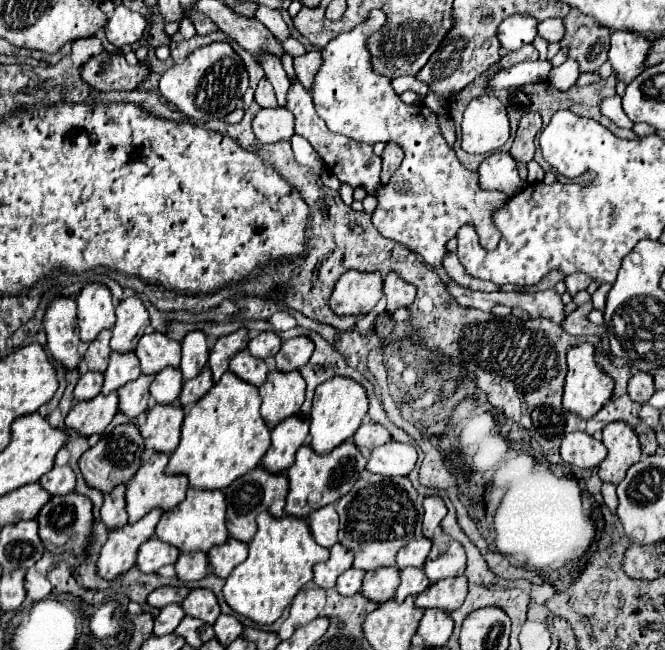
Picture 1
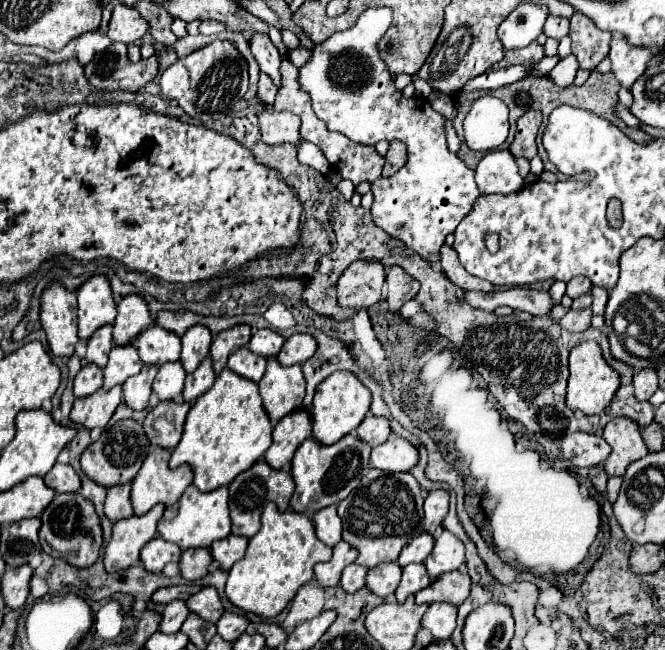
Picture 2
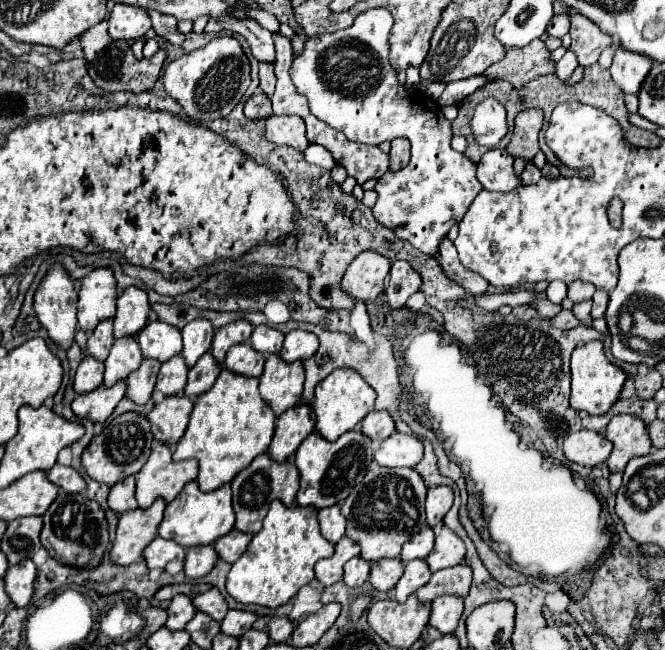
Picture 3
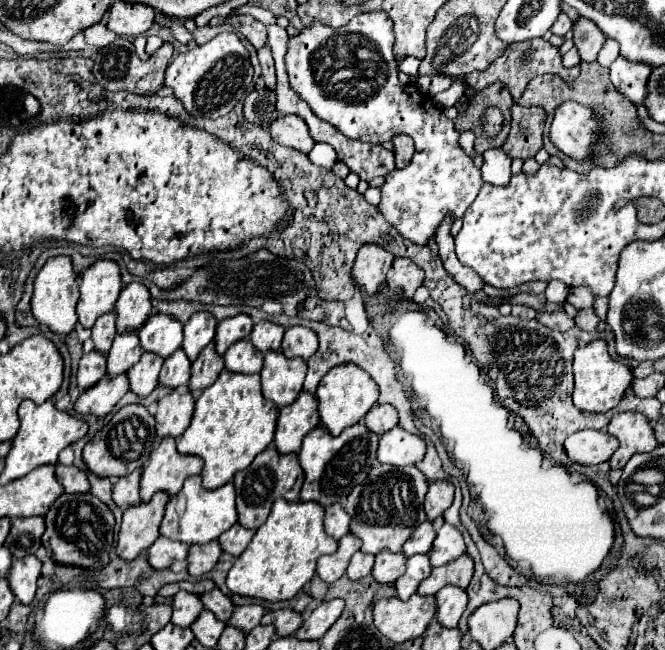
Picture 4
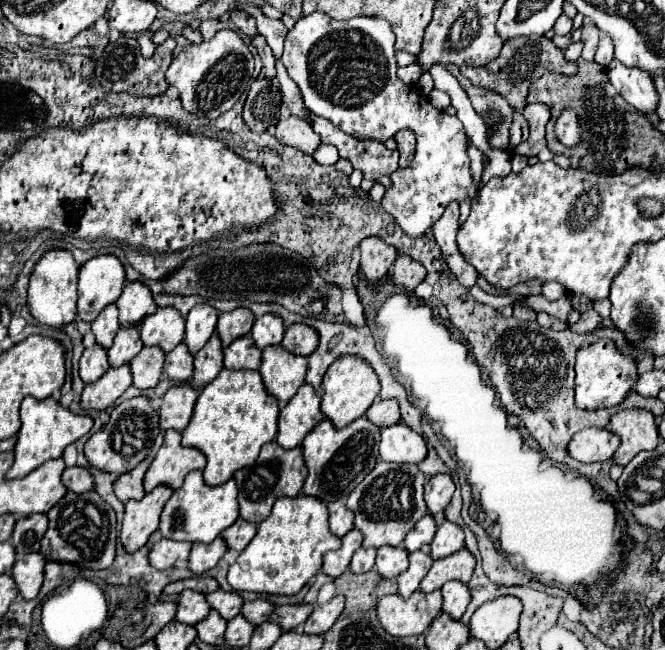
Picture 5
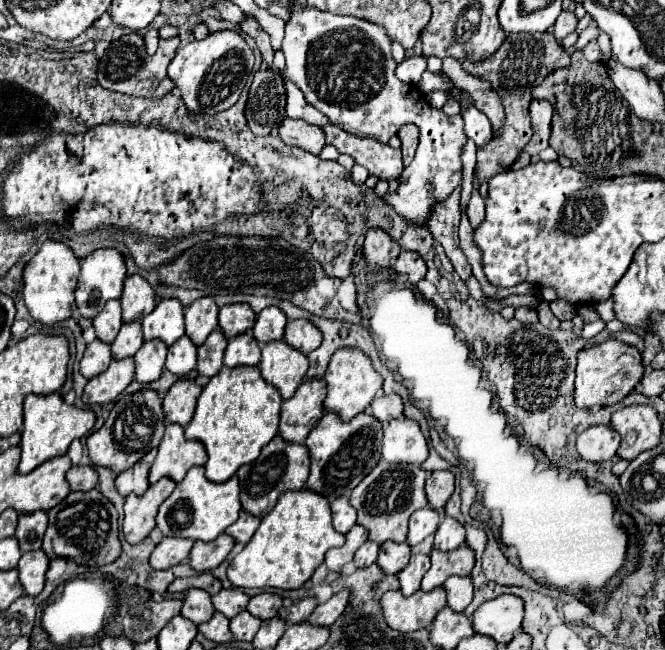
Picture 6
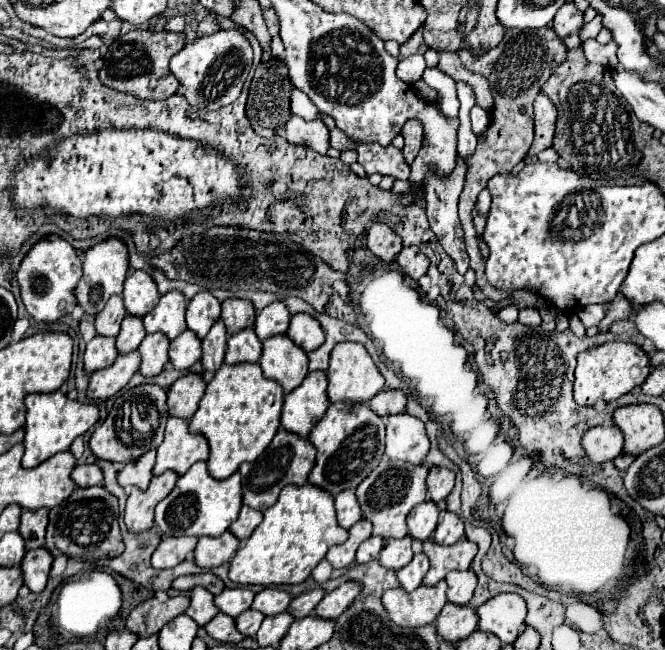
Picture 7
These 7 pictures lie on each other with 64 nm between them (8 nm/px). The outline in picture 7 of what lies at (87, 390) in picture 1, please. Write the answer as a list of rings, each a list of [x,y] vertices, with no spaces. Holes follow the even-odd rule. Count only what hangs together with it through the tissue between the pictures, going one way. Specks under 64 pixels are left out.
[[[94,336],[88,346],[86,346],[86,354],[84,354],[84,370],[88,374],[108,368],[114,360],[116,360],[118,352],[116,352],[116,340],[108,338],[108,336]]]

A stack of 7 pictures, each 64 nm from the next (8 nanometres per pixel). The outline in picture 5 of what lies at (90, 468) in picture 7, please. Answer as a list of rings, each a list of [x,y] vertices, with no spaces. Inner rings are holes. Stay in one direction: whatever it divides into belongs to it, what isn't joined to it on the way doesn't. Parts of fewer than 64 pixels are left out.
[[[80,466],[66,468],[64,474],[62,474],[62,482],[72,492],[80,492],[82,494],[82,492],[94,490],[94,476],[90,474],[88,468],[80,468]]]

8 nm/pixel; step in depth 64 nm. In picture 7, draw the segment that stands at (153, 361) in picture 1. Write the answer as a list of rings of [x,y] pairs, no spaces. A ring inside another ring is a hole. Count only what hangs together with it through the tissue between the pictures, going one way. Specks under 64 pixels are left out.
[[[178,290],[162,294],[158,306],[142,318],[146,332],[164,332],[170,340],[174,340],[186,330],[186,304],[188,300]]]

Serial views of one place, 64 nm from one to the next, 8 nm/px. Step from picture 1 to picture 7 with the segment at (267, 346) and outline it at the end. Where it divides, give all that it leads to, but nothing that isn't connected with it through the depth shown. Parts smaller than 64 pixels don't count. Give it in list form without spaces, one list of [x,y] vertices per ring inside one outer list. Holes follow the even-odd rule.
[[[272,302],[268,304],[258,316],[256,316],[256,324],[254,330],[260,336],[260,340],[266,340],[270,336],[276,334],[284,334],[288,330],[290,324],[290,312],[286,308],[284,302]]]

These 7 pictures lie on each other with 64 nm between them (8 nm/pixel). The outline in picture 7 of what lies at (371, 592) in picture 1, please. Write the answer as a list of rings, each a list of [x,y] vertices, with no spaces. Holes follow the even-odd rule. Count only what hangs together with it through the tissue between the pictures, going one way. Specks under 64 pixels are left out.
[[[410,536],[388,538],[380,552],[380,564],[386,568],[394,568],[394,570],[400,570],[402,566],[406,566],[414,556],[412,542],[414,540]]]

